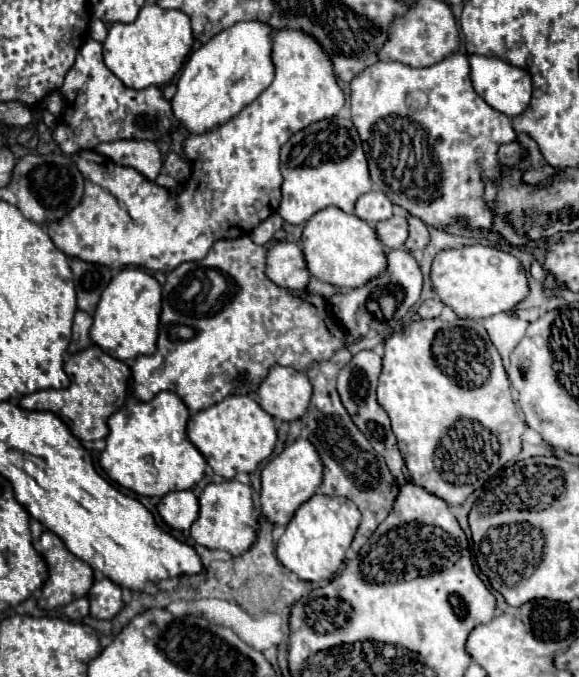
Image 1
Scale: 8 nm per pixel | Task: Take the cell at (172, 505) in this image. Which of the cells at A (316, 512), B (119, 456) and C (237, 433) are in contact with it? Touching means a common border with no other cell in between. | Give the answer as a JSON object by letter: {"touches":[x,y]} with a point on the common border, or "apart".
{"A":"apart","B":{"touches":[177,490]},"C":"apart"}

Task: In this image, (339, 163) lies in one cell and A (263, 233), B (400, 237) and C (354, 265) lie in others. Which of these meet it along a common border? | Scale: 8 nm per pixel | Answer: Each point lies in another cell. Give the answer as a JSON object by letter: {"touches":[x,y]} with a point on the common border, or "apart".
{"A":{"touches":[280,216]},"B":"apart","C":{"touches":[323,209]}}

